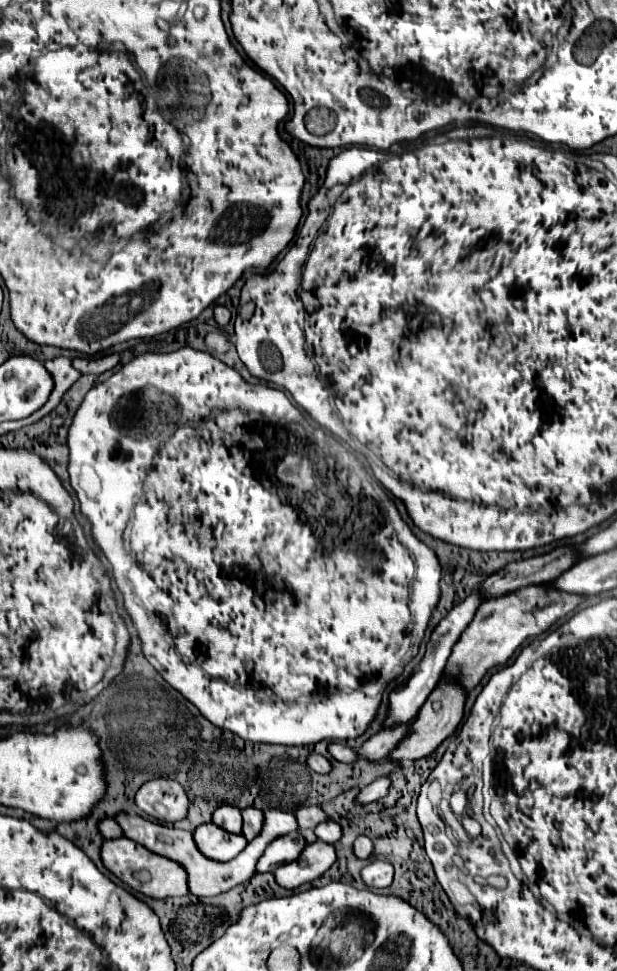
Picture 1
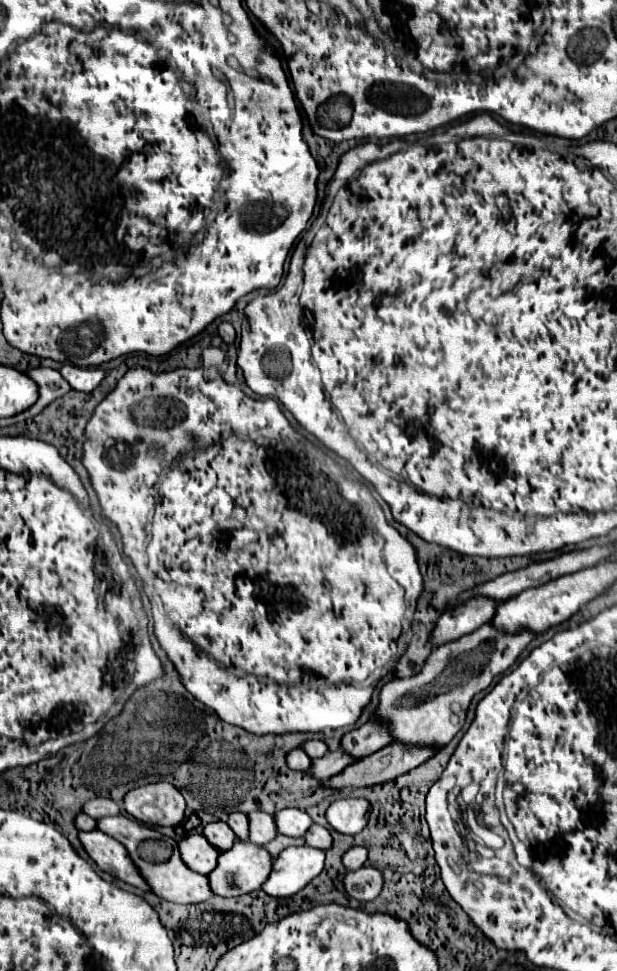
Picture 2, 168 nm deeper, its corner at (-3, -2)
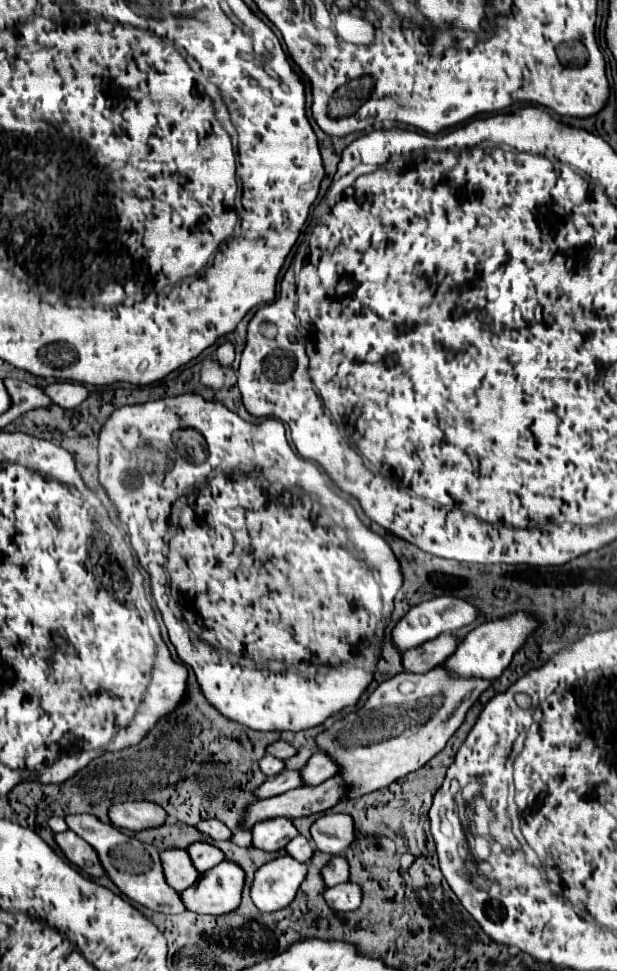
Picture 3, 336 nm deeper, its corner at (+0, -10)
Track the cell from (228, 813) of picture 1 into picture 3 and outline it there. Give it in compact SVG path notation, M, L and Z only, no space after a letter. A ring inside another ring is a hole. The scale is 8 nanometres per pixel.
M195 841L187 847L195 867L199 873L205 873L209 869L213 869L215 865L219 865L223 859L225 859L225 853L221 849L217 849L215 845L209 845L209 843L203 843L203 841Z

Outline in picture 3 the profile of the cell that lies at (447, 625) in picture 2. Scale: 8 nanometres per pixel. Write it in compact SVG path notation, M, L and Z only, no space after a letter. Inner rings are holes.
M439 635L419 647L413 647L411 651L403 653L403 667L405 671L411 673L427 673L431 671L435 665L447 661L453 653L455 647L459 645L459 637L457 635Z

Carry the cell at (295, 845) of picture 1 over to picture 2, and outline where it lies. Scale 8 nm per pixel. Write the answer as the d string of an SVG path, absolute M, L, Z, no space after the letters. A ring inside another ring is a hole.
M236 841L232 849L220 853L216 869L208 875L210 891L218 897L238 897L260 889L268 879L272 857L266 849Z

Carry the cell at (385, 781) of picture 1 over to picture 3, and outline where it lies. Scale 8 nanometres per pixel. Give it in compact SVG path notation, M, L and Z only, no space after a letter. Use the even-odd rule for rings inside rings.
M345 813L321 815L311 825L311 837L313 837L315 849L323 853L329 853L329 855L345 853L355 839L355 821Z

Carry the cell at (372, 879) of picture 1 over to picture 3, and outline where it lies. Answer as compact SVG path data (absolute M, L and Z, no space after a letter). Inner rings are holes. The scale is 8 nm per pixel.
M341 883L325 891L325 901L337 911L355 911L363 903L363 891L357 883Z

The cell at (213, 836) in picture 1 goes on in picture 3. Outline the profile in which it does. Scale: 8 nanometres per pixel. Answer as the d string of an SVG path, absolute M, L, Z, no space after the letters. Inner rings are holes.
M167 849L161 853L161 861L167 883L177 891L191 887L191 883L199 879L199 871L195 871L195 865L191 863L187 849Z

